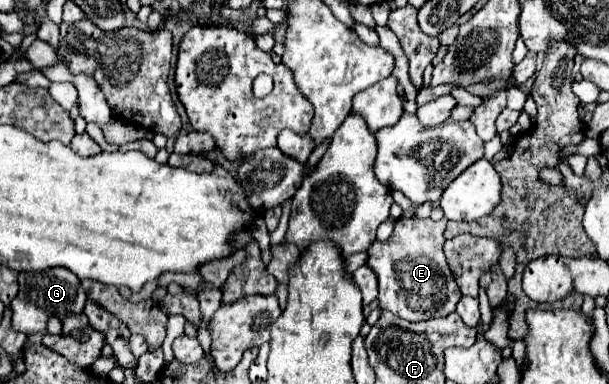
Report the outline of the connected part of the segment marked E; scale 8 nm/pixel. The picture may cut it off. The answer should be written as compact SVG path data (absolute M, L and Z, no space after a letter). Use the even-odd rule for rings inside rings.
M402 217L396 221L394 233L388 241L374 241L374 245L370 245L366 267L370 267L378 277L378 301L382 309L408 321L428 321L456 311L456 303L460 301L462 293L442 253L446 223L446 217L440 221Z

